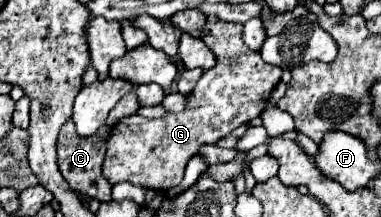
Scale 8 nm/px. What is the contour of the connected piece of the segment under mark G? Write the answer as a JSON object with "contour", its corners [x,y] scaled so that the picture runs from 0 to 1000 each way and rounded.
{"contour":[[[541,101],[530,138],[535,203],[567,249],[572,295],[530,341],[504,433],[493,433],[488,507],[441,525],[436,544],[388,553],[362,525],[320,544],[283,645],[283,700],[268,802],[289,848],[336,829],[373,866],[436,885],[478,839],[488,747],[520,700],[530,664],[562,664],[583,627],[677,544],[709,461],[709,424],[735,378],[740,323],[698,295],[677,240],[640,212],[630,111],[614,101]]]}

